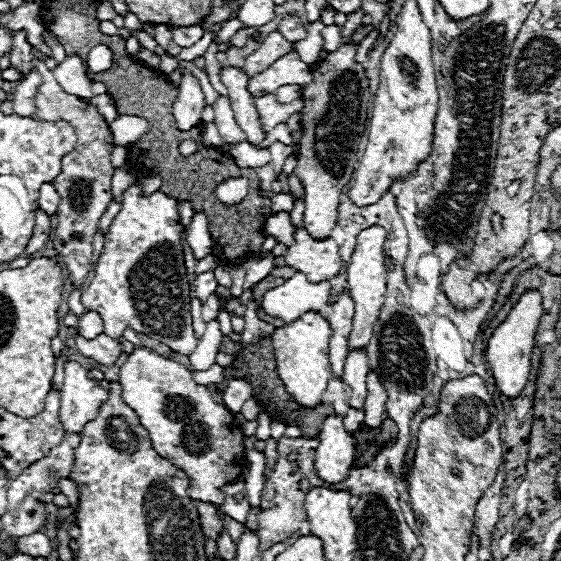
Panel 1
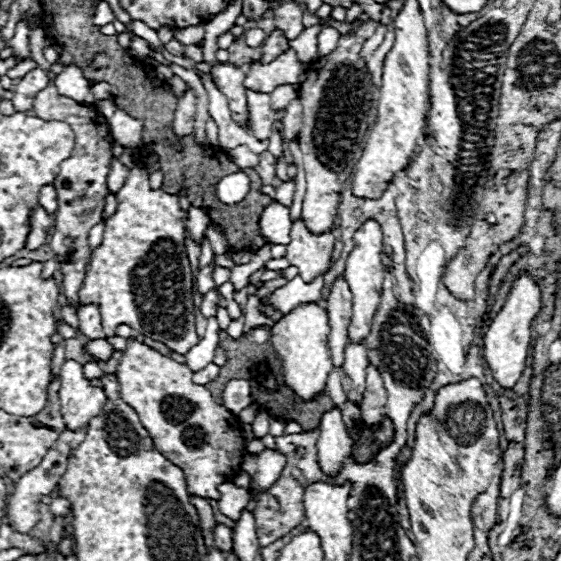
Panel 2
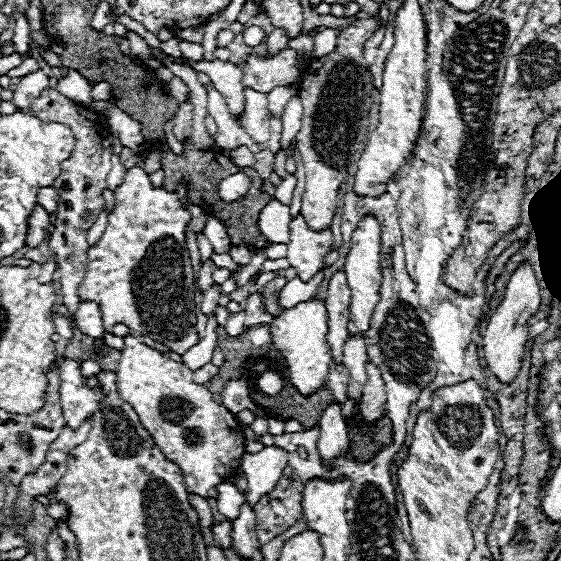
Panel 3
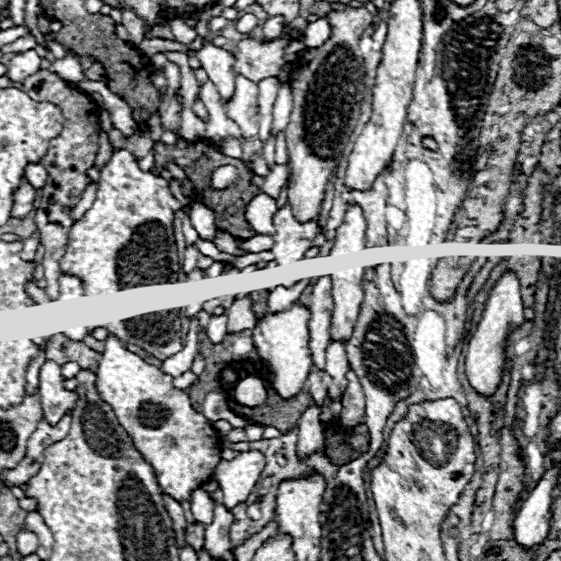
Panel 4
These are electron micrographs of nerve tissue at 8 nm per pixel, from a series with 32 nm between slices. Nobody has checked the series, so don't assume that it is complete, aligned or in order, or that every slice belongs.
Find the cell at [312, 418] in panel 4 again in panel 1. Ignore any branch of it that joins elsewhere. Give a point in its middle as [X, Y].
[337, 450]

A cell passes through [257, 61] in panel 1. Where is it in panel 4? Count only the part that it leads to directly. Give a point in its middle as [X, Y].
[273, 28]

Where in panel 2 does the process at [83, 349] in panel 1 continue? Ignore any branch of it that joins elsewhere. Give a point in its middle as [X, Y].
[101, 349]

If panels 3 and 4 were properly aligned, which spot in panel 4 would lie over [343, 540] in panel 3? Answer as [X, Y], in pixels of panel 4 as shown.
[316, 543]

